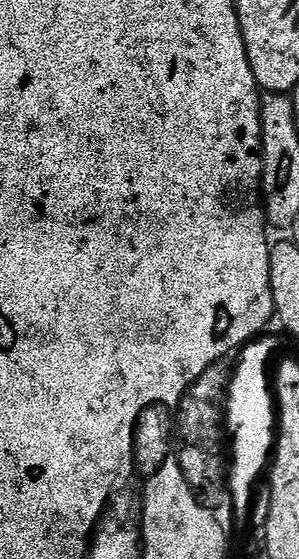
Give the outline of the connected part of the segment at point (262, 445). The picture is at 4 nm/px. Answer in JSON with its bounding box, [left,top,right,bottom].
[227,339,272,527]

